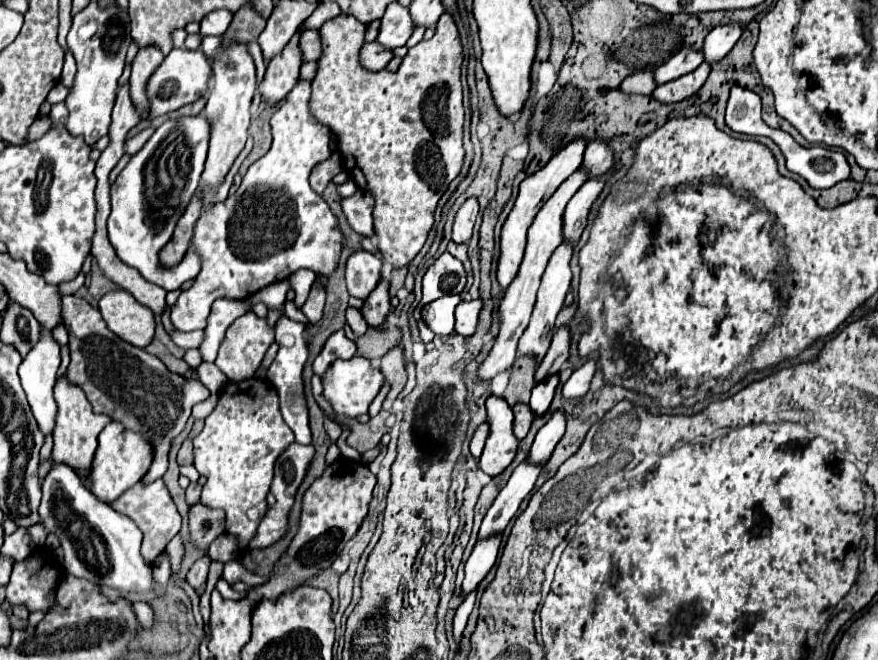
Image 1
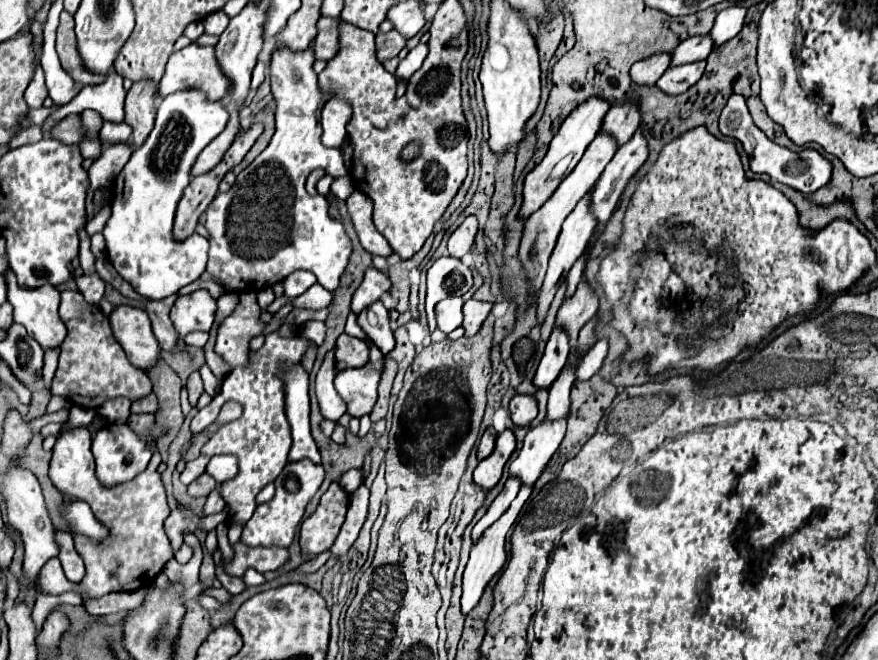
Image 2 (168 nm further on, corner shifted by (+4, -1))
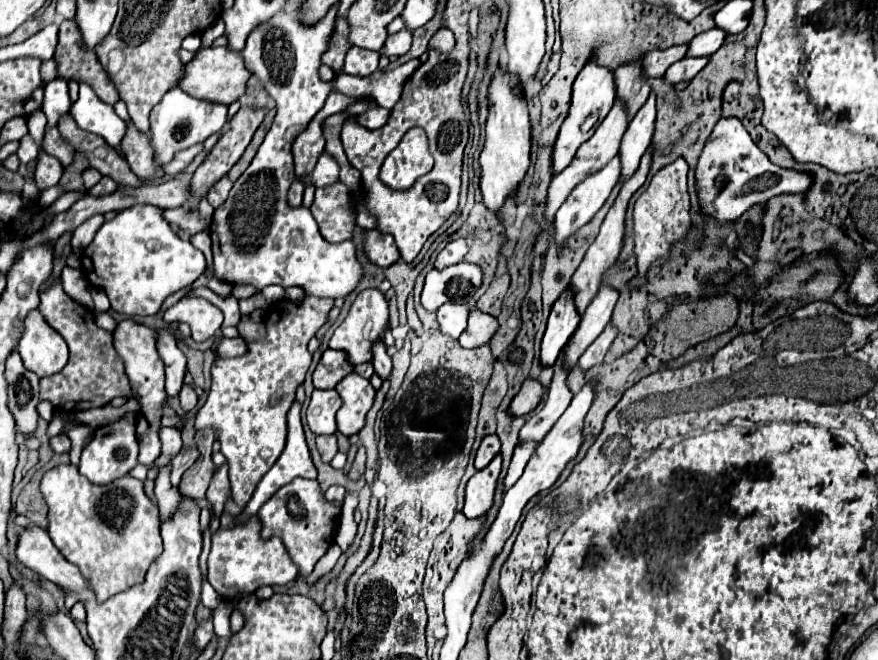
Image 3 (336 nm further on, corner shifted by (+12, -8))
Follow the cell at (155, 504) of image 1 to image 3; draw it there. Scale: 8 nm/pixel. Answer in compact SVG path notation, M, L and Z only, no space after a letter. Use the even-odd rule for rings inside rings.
M68 464L48 470L42 476L40 490L50 508L48 534L52 542L60 548L62 554L66 554L68 562L74 562L80 568L90 590L94 590L96 594L96 602L106 602L110 596L144 582L150 564L162 554L162 538L158 524L158 506L152 504L144 494L142 480L124 476L120 478L120 482L112 482L108 486L92 486L84 476L80 476L78 466Z

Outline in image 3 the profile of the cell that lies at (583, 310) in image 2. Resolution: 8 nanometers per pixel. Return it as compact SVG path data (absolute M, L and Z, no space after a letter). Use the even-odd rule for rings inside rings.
M648 150L648 152L644 154L642 162L640 162L638 172L636 172L630 180L626 180L626 182L622 184L620 194L616 196L612 208L608 210L608 214L606 214L606 218L604 218L604 222L602 222L600 234L596 236L596 240L594 240L592 246L588 248L588 252L586 252L582 264L578 266L578 270L576 270L574 276L572 276L572 282L570 282L568 290L572 290L572 300L574 300L574 306L576 306L576 310L578 310L580 314L584 314L584 310L588 308L588 304L592 302L592 298L598 294L598 286L600 286L600 276L602 276L602 272L604 272L606 268L610 268L610 266L616 262L618 254L620 254L622 238L624 238L624 214L626 214L626 206L628 206L628 200L632 198L632 194L646 182L646 176L648 176L648 170L650 170L650 158L652 158L652 156L650 156L650 150Z

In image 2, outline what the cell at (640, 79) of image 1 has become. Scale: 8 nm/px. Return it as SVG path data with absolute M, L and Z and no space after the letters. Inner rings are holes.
M656 53L648 59L638 61L630 69L630 77L636 85L654 85L668 67L670 67L670 53Z

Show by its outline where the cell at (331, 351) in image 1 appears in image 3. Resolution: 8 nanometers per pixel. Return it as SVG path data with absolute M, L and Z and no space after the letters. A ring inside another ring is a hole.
M314 390L310 406L306 410L308 426L314 434L334 434L336 432L336 412L342 400L336 390Z

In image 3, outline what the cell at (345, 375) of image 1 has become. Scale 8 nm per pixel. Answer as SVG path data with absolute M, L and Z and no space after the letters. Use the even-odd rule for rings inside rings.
M352 372L338 382L336 392L342 398L342 408L338 410L338 416L336 416L338 430L344 436L358 434L360 428L364 426L364 418L366 418L368 410L372 408L376 390L372 388L372 384L366 378Z

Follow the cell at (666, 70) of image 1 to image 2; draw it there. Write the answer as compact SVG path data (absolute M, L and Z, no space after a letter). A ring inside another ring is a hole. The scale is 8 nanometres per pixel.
M710 33L708 35L688 37L672 53L672 65L684 65L684 63L702 61L702 59L706 59L710 55L712 49L714 49L714 43L712 43Z

